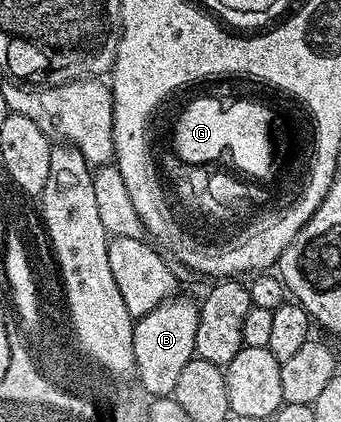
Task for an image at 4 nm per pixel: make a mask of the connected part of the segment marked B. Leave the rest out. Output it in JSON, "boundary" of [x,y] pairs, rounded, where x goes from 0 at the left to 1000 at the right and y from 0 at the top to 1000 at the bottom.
{"boundary":[[[537,697],[487,711],[457,735],[402,751],[393,770],[393,870],[416,905],[413,927],[443,941],[496,938],[510,927],[528,877],[572,851],[569,813],[581,770],[584,713],[554,711]]]}

